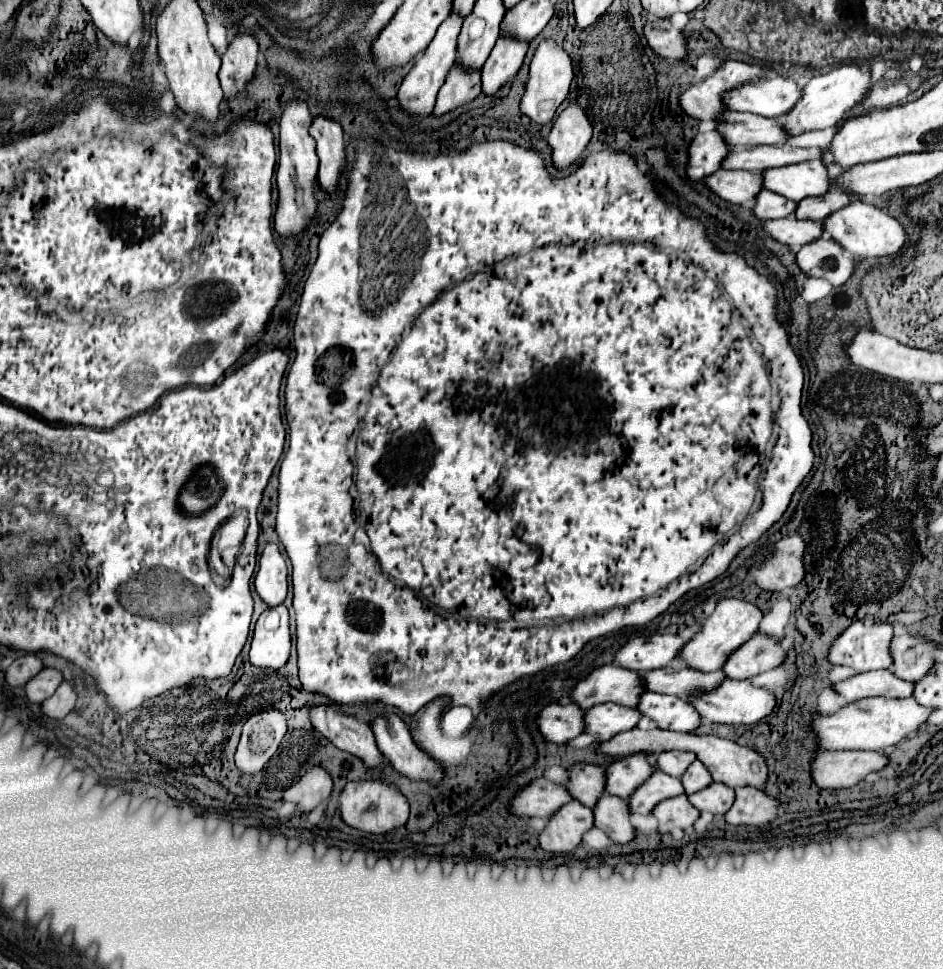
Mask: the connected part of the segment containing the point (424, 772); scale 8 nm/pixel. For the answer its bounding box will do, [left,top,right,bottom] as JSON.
[371,712,441,784]

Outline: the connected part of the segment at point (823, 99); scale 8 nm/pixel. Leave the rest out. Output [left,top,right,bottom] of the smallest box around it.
[779,64,873,138]

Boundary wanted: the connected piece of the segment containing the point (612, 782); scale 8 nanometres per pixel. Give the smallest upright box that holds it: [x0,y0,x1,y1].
[603,754,653,798]

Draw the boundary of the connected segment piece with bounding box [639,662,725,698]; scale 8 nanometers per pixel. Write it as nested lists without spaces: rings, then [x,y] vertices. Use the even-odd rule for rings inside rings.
[[[671,662],[663,668],[649,670],[639,676],[645,690],[659,692],[659,694],[673,694],[681,698],[687,698],[689,694],[697,690],[711,690],[715,688],[715,684],[719,684],[725,678],[721,670],[703,674],[703,672],[695,672],[687,668],[681,662]]]

